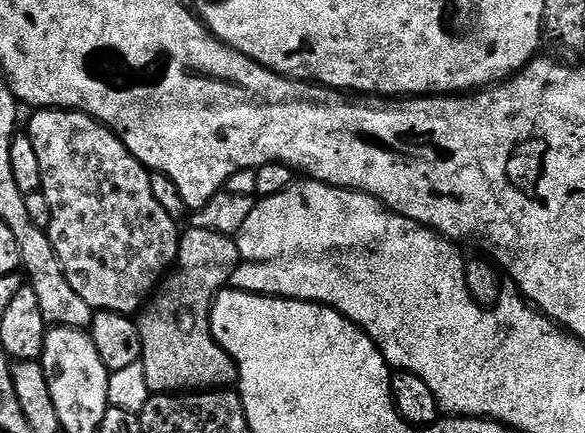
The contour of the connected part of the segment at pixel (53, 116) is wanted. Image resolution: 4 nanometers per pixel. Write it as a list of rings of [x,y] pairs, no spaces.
[[[39,109],[33,115],[35,117],[30,121],[28,136],[32,139],[32,147],[36,147],[36,155],[40,159],[40,175],[42,176],[40,191],[52,207],[52,223],[48,230],[50,242],[60,259],[68,283],[72,283],[72,291],[76,291],[76,295],[80,295],[80,299],[84,299],[84,303],[88,303],[90,308],[95,311],[107,309],[127,315],[137,314],[145,306],[151,294],[157,290],[166,274],[170,272],[174,262],[178,260],[179,222],[172,215],[168,215],[168,211],[164,211],[164,207],[160,207],[160,202],[152,192],[151,170],[141,165],[128,151],[126,144],[111,129],[107,129],[102,122],[95,121],[87,113],[79,113],[73,109]]]

